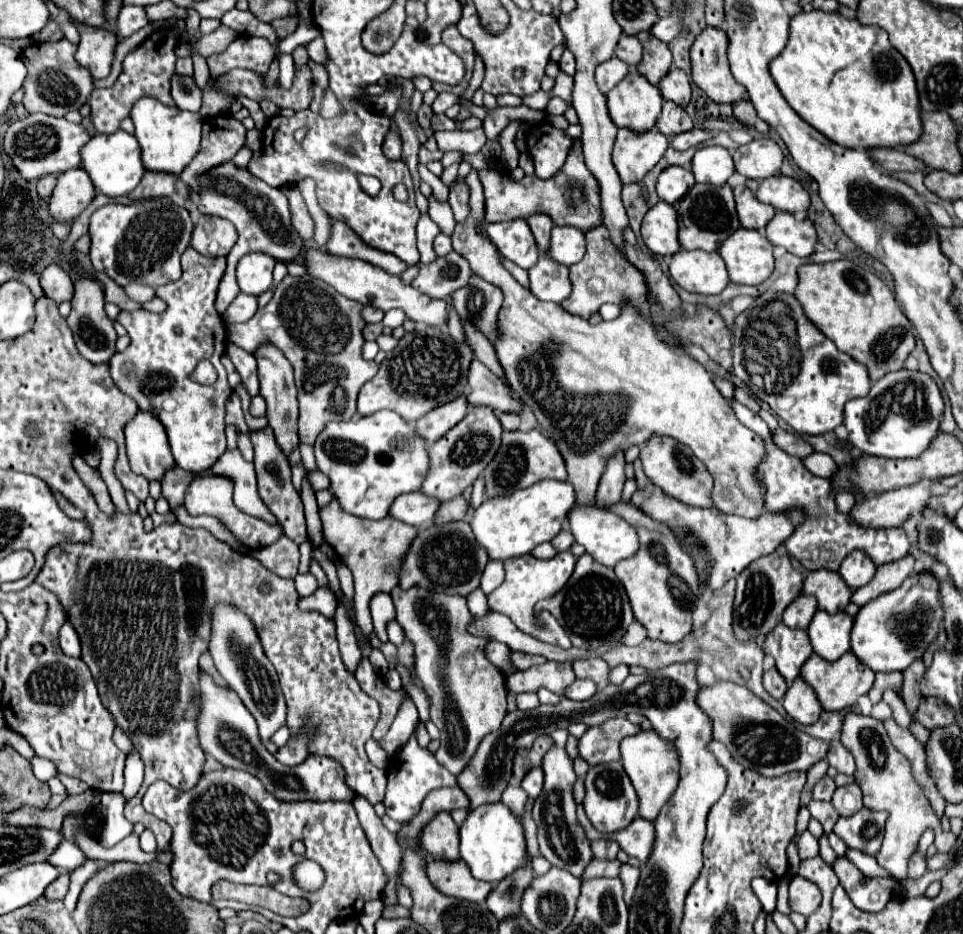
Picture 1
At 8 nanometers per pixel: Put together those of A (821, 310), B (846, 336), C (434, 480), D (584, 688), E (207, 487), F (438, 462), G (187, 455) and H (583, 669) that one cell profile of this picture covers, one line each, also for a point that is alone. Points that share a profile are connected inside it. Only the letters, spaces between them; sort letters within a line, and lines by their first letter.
A B
C F
D
E
G
H

